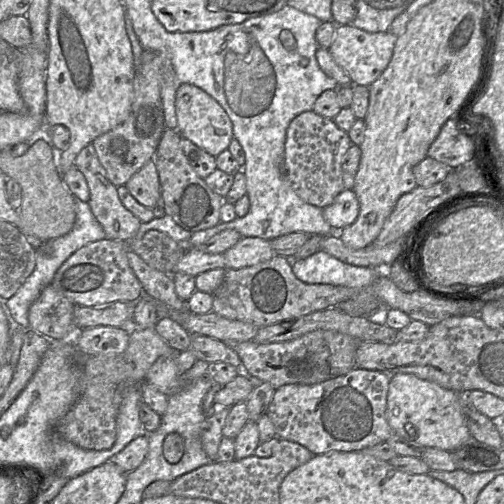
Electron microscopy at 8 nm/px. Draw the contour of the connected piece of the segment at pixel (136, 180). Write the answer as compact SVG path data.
M154 159L146 162L124 185L130 194L143 206L156 213L161 210L161 186Z

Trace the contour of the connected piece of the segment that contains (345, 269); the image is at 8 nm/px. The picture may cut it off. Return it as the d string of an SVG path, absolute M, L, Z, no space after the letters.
M322 250L291 264L295 276L304 283L351 288L370 285L383 270L349 265Z

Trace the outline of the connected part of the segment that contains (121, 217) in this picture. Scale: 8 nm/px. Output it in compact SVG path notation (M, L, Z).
M92 144L84 147L74 160L74 165L84 175L89 187L90 197L88 204L97 221L105 232L105 239L130 241L137 234L141 221L130 212L118 197L117 186L108 178L106 170L98 159L97 152Z

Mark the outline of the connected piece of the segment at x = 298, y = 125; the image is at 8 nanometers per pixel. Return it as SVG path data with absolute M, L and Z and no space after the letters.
M313 110L302 112L291 121L286 134L283 173L293 190L304 202L325 208L344 190L342 162L351 144L348 133L341 130L333 119L320 116Z

